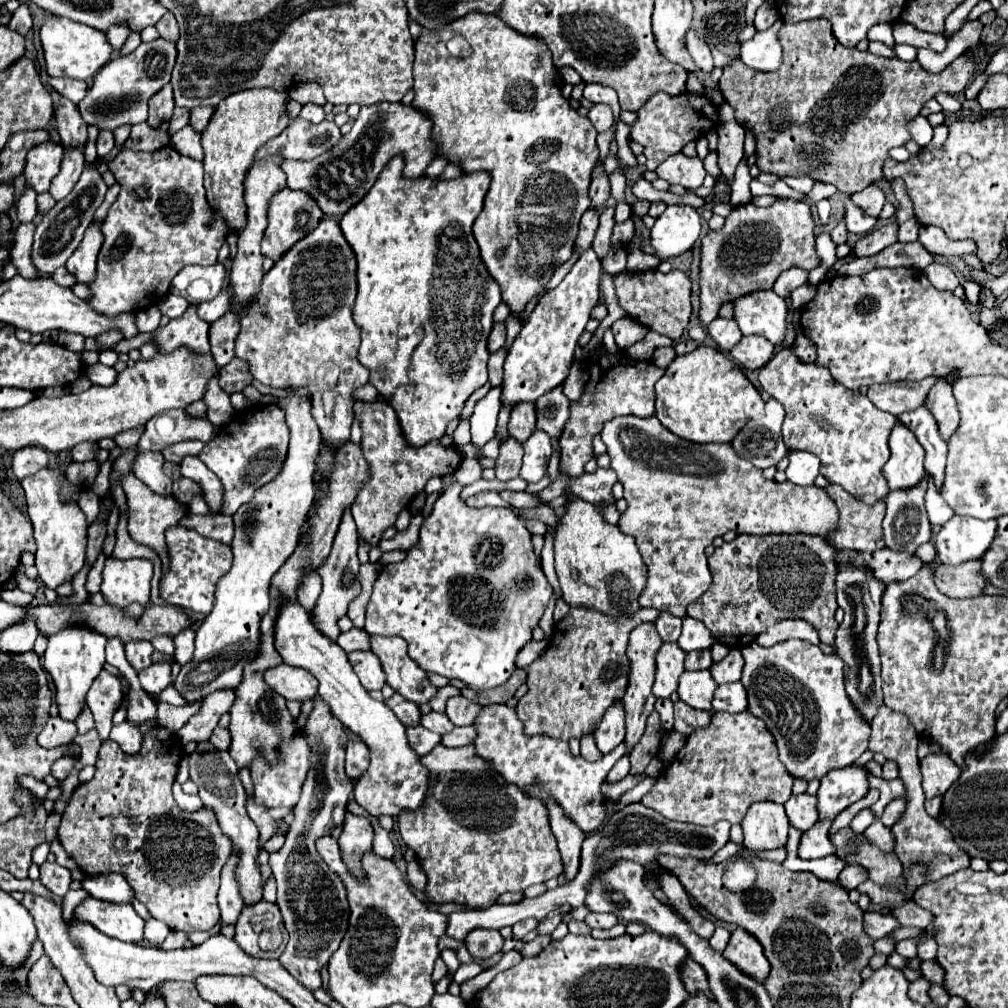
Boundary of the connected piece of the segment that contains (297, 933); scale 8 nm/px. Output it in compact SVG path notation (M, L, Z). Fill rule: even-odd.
M314 698L314 710L306 722L306 740L314 748L314 768L306 778L302 798L294 808L296 820L290 826L290 836L282 850L270 854L270 868L278 882L278 908L284 916L286 930L290 934L288 946L280 956L280 964L310 992L322 988L320 970L328 964L330 956L338 950L344 932L348 930L350 908L342 898L342 880L332 872L314 848L318 836L330 834L330 830L344 820L346 804L354 788L352 780L344 772L344 750L348 736L330 708Z

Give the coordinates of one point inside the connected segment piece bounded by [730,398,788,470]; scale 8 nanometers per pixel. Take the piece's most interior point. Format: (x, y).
(760, 441)

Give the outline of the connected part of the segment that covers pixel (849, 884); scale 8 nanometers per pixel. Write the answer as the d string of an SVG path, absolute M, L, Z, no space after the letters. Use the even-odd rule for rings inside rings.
M852 864L852 866L848 866L848 868L842 870L842 874L838 876L838 880L840 880L840 884L842 884L846 890L852 890L852 888L856 888L858 884L862 884L862 882L868 880L868 872L866 872L866 868L860 866L860 864Z

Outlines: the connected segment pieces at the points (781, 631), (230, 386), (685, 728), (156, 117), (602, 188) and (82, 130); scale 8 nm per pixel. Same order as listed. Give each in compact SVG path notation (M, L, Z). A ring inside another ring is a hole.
M782 620L774 624L774 628L768 628L764 634L760 634L756 642L760 646L772 646L772 644L778 644L790 638L800 638L810 644L820 644L818 632L814 632L810 624L804 624L804 620Z
M234 358L226 366L222 366L218 374L220 374L222 390L228 392L228 394L240 392L240 390L244 390L244 386L248 386L252 382L250 372L246 370L246 362L238 360L238 358Z
M682 700L674 702L674 730L676 732L690 736L696 728L706 728L710 722L712 722L710 710L696 710Z
M166 84L160 92L156 92L148 102L148 124L158 126L162 122L168 122L172 118L174 110L174 98L172 98L172 86Z
M598 162L594 166L594 172L592 172L592 184L590 184L590 190L588 190L588 196L590 196L590 208L600 208L608 202L610 198L610 184L608 184L608 176L602 168L602 164Z
M62 98L58 102L58 108L56 108L56 128L58 128L58 134L62 138L62 146L64 148L82 148L86 146L86 122L82 120L80 112L78 112L78 106L66 98Z

